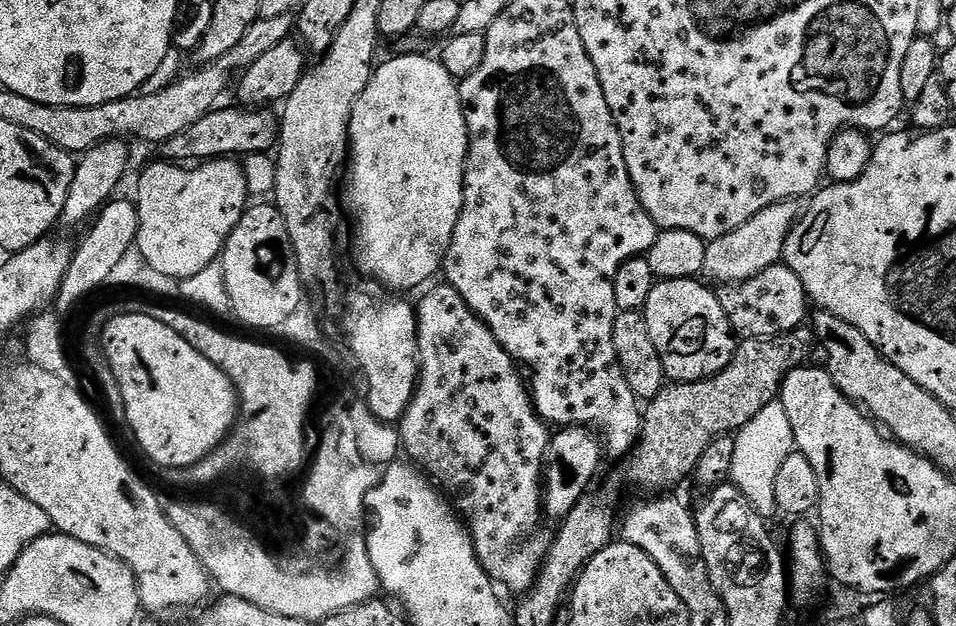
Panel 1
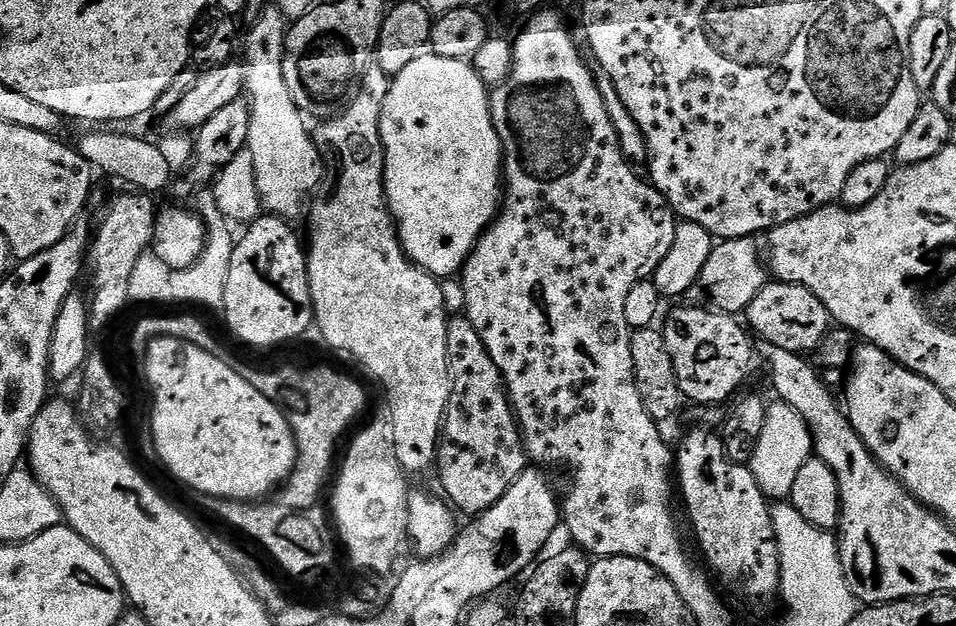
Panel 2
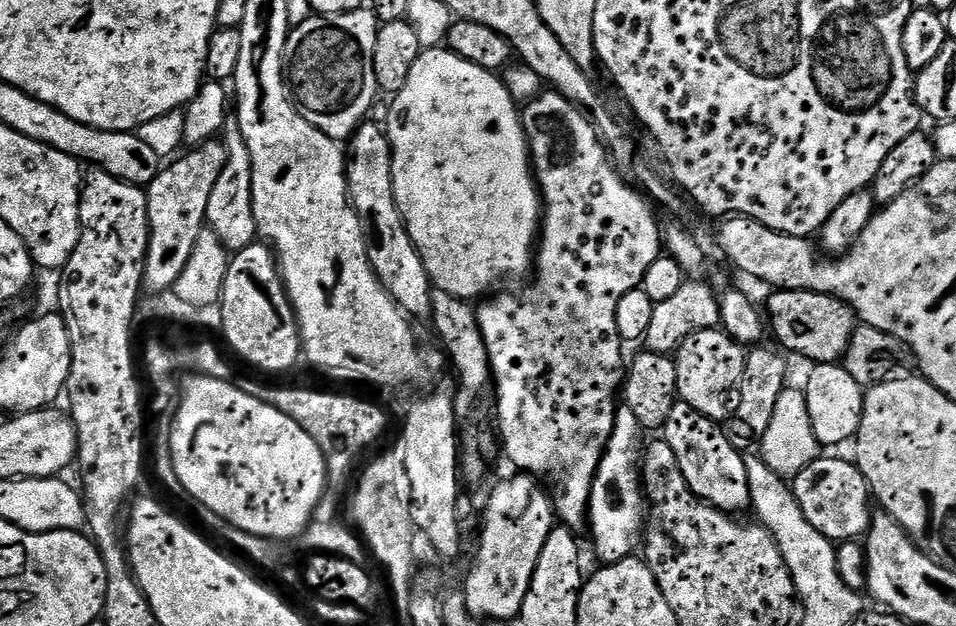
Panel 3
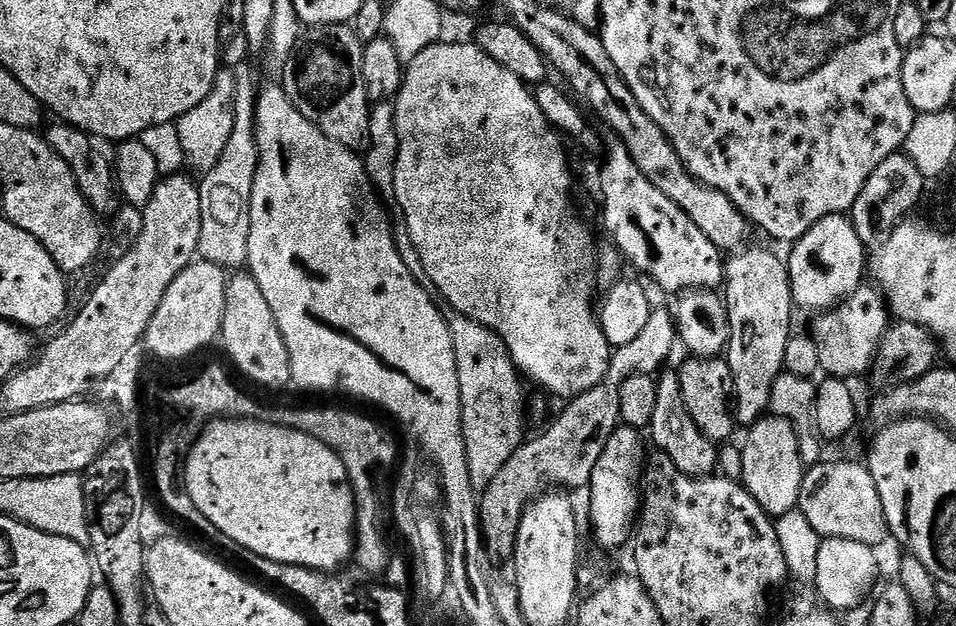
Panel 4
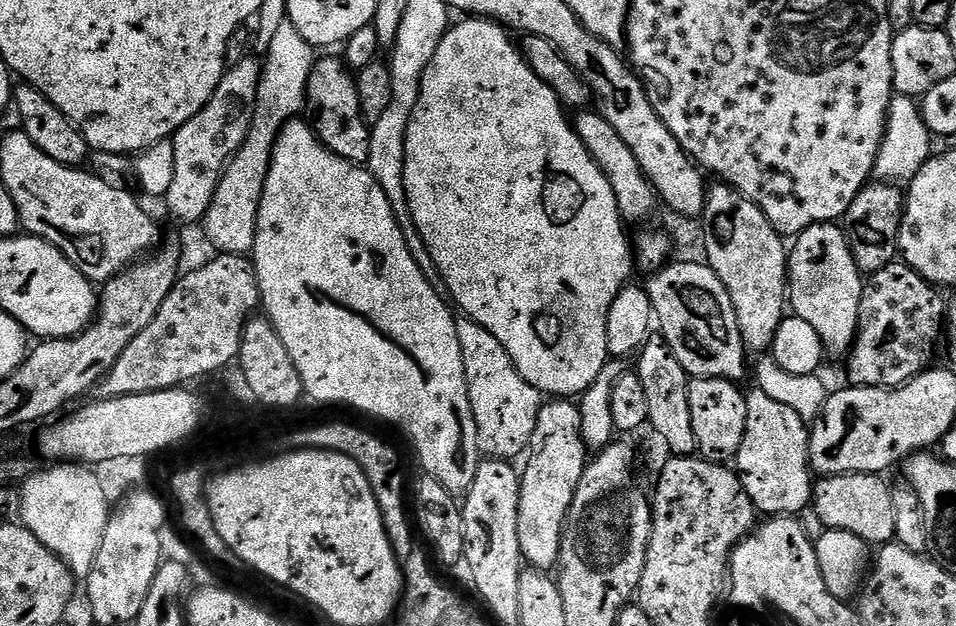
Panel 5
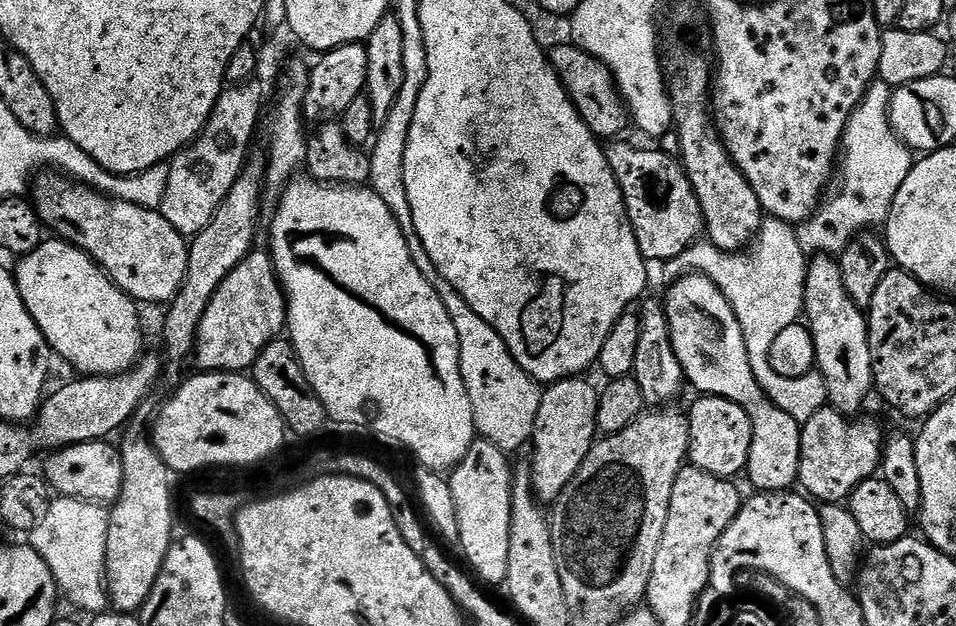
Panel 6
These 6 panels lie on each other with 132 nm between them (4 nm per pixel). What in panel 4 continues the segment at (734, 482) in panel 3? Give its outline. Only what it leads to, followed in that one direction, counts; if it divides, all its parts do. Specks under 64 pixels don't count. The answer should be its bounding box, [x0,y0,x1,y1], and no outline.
[650,371,721,476]

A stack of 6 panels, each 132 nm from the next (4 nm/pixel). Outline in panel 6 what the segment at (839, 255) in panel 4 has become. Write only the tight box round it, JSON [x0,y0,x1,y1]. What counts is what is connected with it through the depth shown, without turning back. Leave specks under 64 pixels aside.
[803,254,874,414]

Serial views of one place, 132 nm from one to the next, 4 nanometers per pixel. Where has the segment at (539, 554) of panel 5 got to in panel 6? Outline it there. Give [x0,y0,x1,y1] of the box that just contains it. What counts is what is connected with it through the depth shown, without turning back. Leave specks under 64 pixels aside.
[530,376,600,502]

